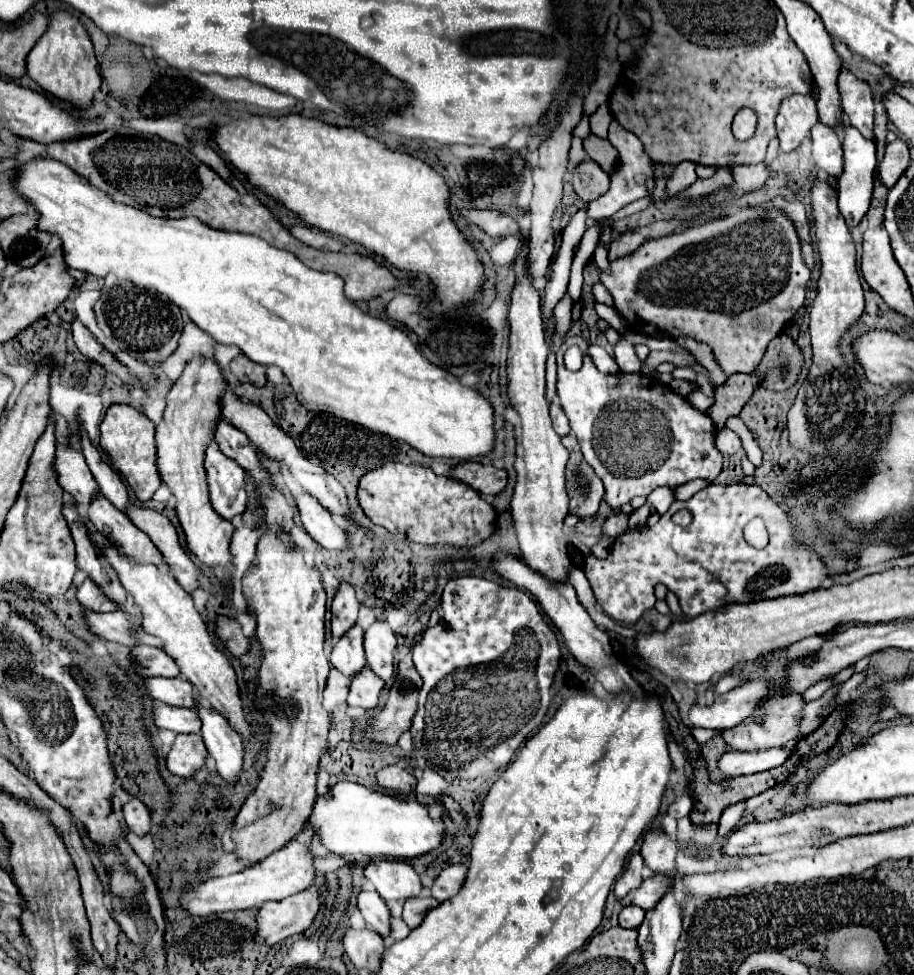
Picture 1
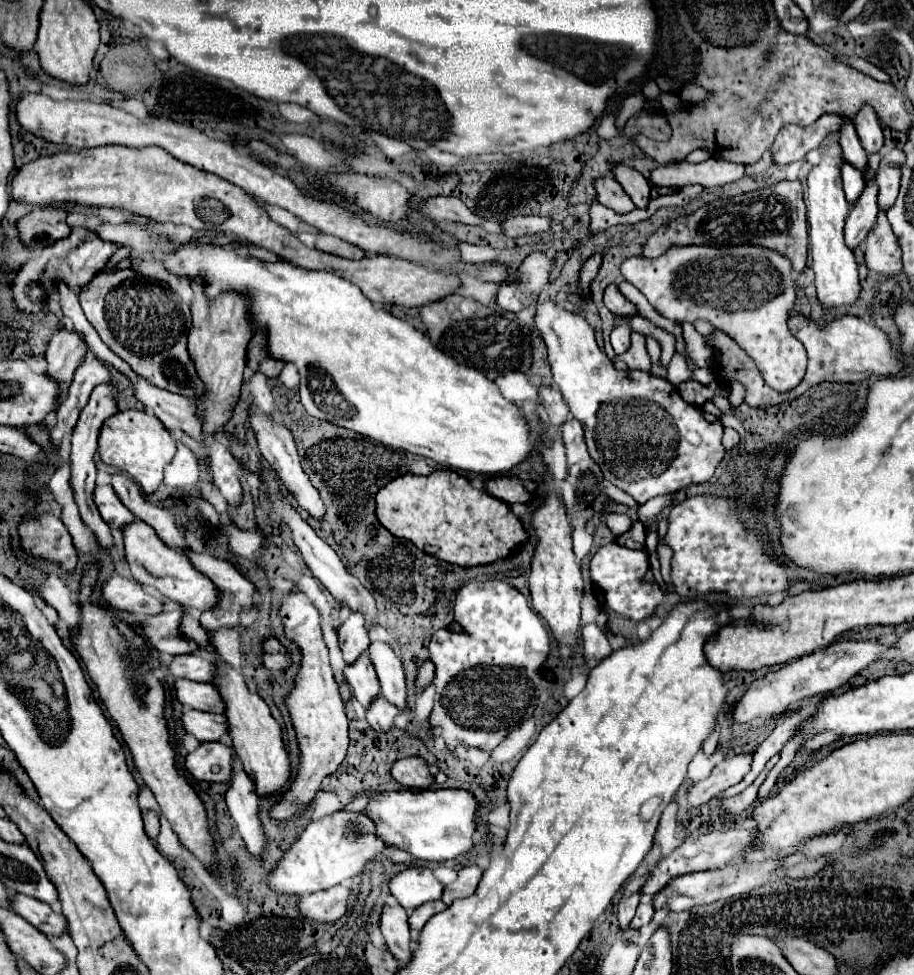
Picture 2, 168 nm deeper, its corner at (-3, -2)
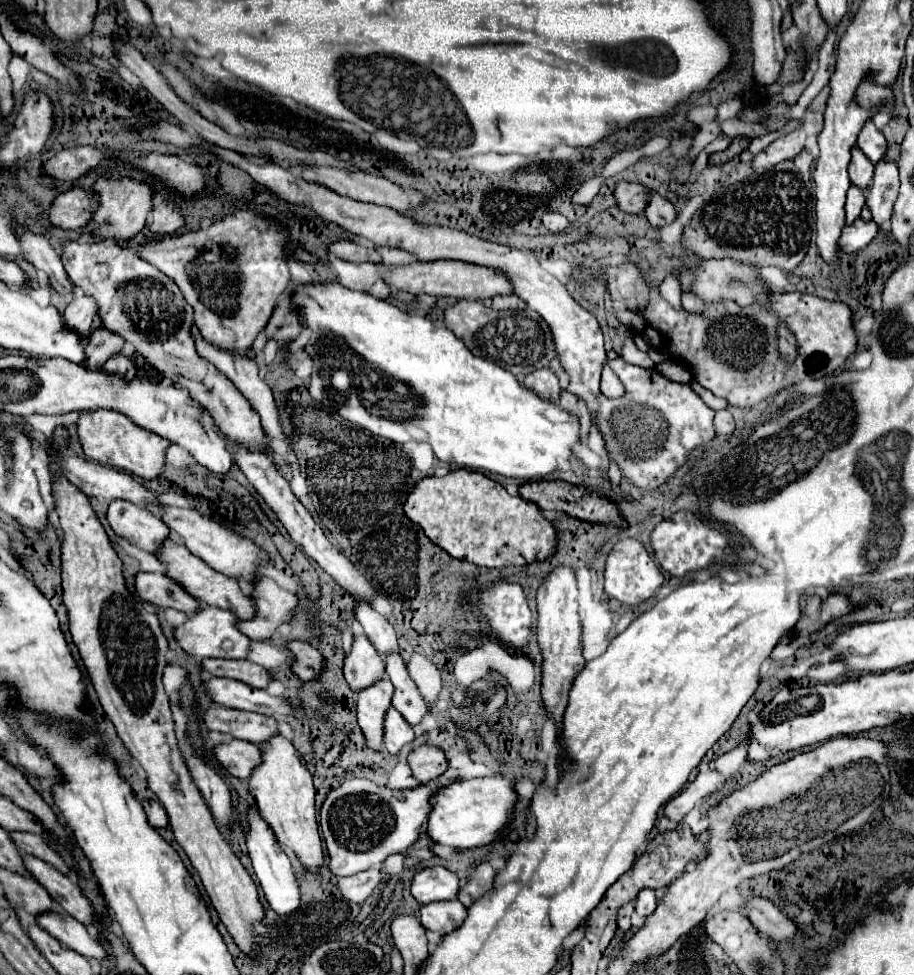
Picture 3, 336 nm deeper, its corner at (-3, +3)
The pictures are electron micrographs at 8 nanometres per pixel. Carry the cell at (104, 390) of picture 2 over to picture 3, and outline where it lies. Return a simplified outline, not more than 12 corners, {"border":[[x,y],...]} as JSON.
{"border":[[115,354],[103,364],[111,376],[135,376],[137,370],[127,356]]}

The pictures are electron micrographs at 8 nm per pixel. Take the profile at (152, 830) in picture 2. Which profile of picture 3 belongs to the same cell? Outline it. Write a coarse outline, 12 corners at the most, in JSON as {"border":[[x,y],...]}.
{"border":[[143,800],[153,828],[169,824],[165,808],[157,800]]}

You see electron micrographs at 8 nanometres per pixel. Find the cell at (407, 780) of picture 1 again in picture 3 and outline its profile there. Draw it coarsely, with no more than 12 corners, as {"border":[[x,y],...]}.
{"border":[[427,744],[409,754],[407,764],[419,784],[447,770],[443,750]]}

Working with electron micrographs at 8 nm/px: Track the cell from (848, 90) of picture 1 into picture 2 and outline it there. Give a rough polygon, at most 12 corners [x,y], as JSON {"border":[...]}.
{"border":[[867,105],[853,125],[863,149],[871,155],[883,147],[881,123]]}

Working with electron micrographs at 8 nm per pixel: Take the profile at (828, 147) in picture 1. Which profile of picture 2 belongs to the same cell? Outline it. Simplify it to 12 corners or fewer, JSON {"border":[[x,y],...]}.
{"border":[[843,163],[843,189],[849,205],[865,187],[863,173]]}

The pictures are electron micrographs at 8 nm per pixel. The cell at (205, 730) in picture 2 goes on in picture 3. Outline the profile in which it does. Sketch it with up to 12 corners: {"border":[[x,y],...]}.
{"border":[[215,704],[203,714],[209,730],[261,744],[277,734],[269,716]]}

